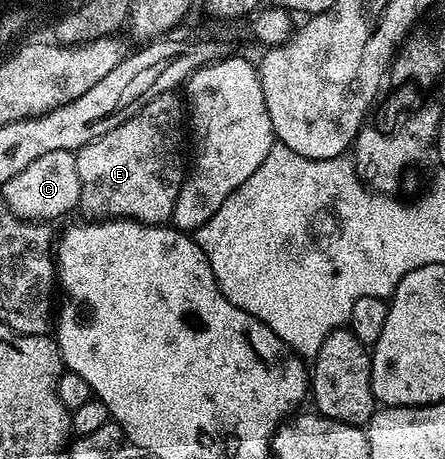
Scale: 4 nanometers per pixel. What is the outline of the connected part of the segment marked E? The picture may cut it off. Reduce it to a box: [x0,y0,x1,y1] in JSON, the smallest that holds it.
[75,92,185,226]

